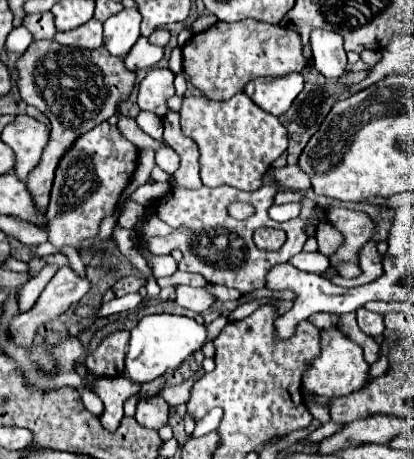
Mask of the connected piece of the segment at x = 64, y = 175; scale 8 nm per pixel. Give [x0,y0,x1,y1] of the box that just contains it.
[46,123,138,249]

